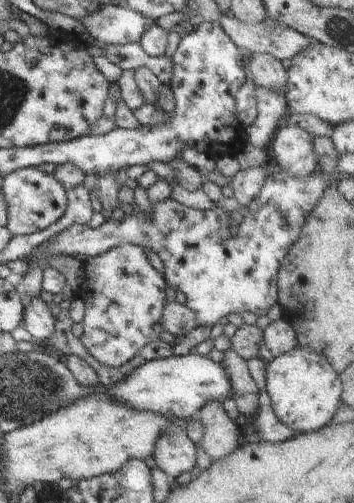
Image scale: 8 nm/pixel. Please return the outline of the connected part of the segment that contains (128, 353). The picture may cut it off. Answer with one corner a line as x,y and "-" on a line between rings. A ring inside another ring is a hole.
123,244
84,262
85,276
93,280
93,292
81,296
85,303
85,332
79,340
107,368
123,366
156,338
153,326
161,321
167,284
151,266
145,251
143,246

